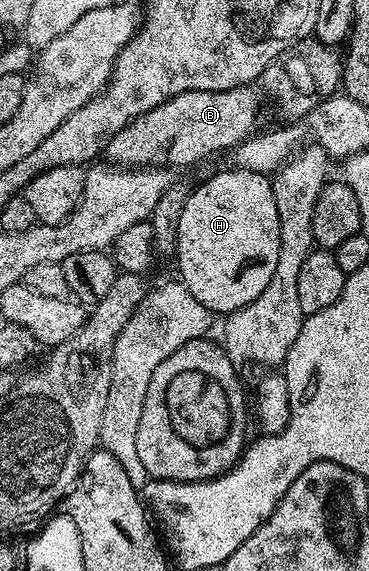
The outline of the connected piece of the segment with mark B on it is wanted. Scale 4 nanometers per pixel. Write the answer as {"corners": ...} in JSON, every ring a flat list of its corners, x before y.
{"corners":[[251,85,224,91,177,93,177,97,157,105,157,109,141,113,141,117,114,135,107,142,106,158,121,167,191,167,218,151,238,147,256,134,259,99,260,92]]}

